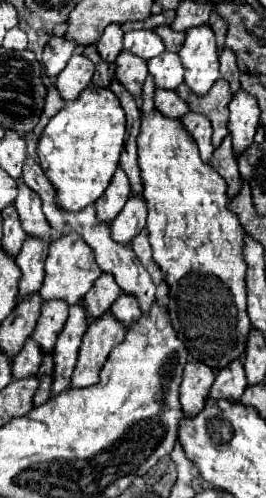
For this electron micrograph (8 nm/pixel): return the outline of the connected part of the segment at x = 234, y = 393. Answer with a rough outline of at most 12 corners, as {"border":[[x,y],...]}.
{"border":[[235,359],[223,367],[209,395],[239,401],[247,387],[245,369]]}

